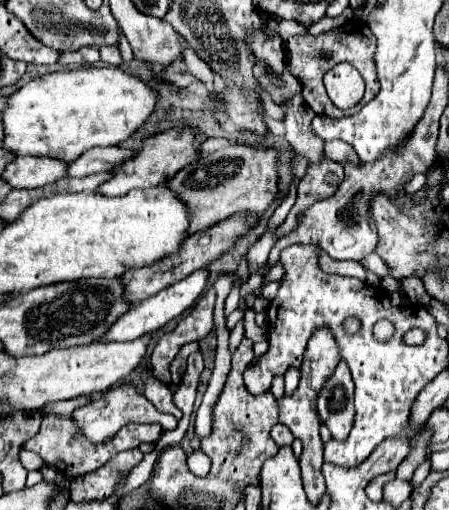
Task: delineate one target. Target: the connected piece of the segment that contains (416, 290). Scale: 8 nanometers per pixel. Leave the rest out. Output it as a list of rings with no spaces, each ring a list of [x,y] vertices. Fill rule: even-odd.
[[[414,276],[403,277],[399,279],[402,289],[411,302],[419,300],[419,305],[428,307],[431,296],[427,293],[421,280]]]

